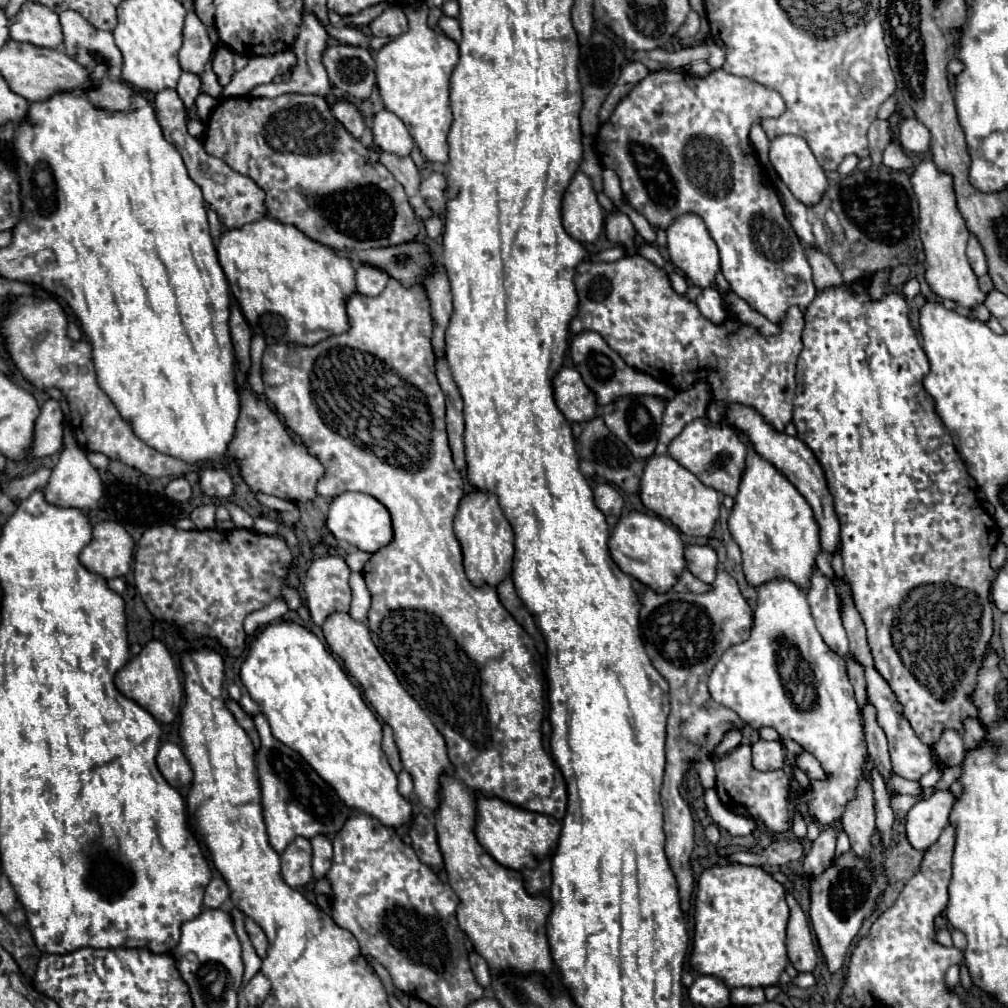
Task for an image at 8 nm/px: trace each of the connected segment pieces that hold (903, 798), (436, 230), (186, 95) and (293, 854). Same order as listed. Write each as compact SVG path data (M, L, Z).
M900 793L890 795L890 807L892 807L892 811L894 811L894 817L896 817L896 819L904 819L906 813L910 811L910 807L912 807L914 803L918 803L918 801L920 801L920 799L918 799L918 797L912 797L912 795L900 795Z
M430 217L430 219L426 219L424 225L426 225L426 233L428 233L430 239L436 239L442 233L442 227L444 227L440 217Z
M184 71L182 77L180 77L180 81L178 81L176 93L182 99L186 111L194 109L194 103L196 103L196 97L198 97L198 87L200 87L200 79L196 75Z
M294 839L282 853L282 879L290 887L302 887L314 881L312 875L312 847L308 839Z

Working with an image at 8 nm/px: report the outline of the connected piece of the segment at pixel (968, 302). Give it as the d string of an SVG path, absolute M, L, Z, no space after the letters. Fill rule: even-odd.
M926 157L920 165L914 167L912 187L920 205L920 239L922 239L924 255L926 255L926 261L924 261L926 283L942 299L950 299L966 309L978 307L986 299L986 293L978 287L978 277L974 275L966 257L966 243L968 243L970 233L964 225L962 215L956 209L952 177L940 173L934 161Z

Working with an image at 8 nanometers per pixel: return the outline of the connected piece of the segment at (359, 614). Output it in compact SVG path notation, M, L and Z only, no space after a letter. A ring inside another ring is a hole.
M352 573L350 575L350 589L352 589L352 609L350 615L362 623L368 621L368 611L370 611L370 591L366 587L366 581L362 573Z

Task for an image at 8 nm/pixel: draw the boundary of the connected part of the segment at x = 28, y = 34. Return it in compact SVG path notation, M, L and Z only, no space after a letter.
M32 1L22 5L14 25L10 27L10 39L18 39L18 43L34 43L34 47L46 49L60 49L64 45L58 15Z

